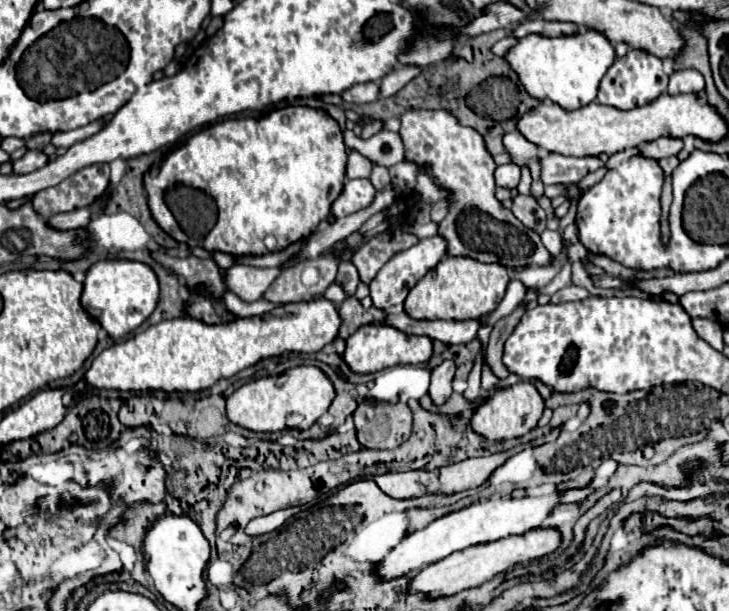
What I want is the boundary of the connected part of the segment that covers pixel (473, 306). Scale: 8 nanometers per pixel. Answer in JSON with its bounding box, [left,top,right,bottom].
[405,256,509,320]

